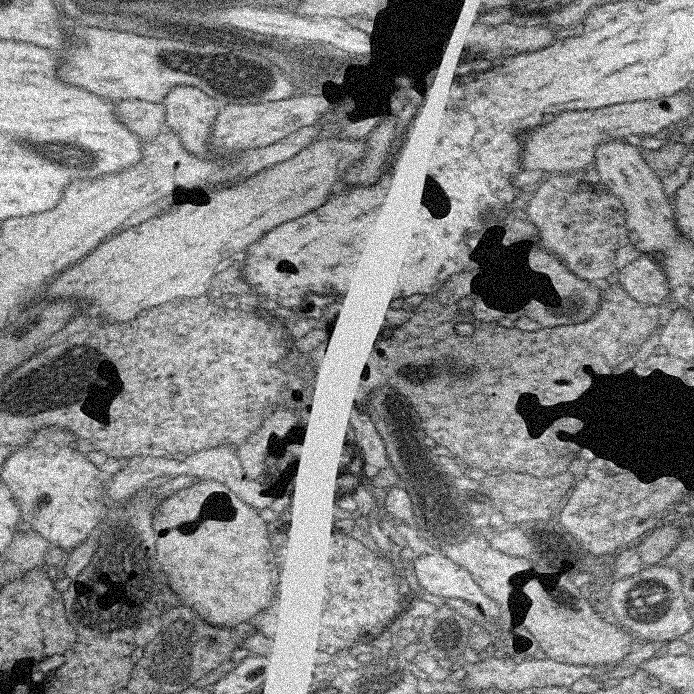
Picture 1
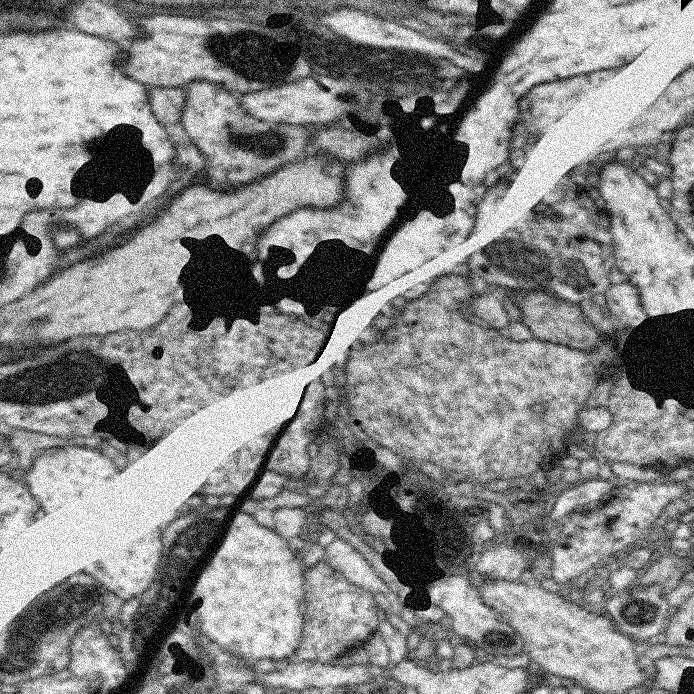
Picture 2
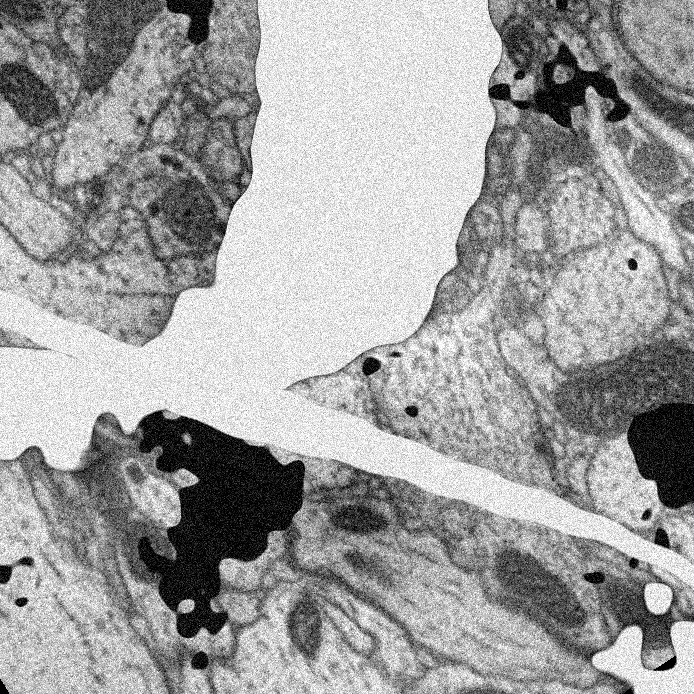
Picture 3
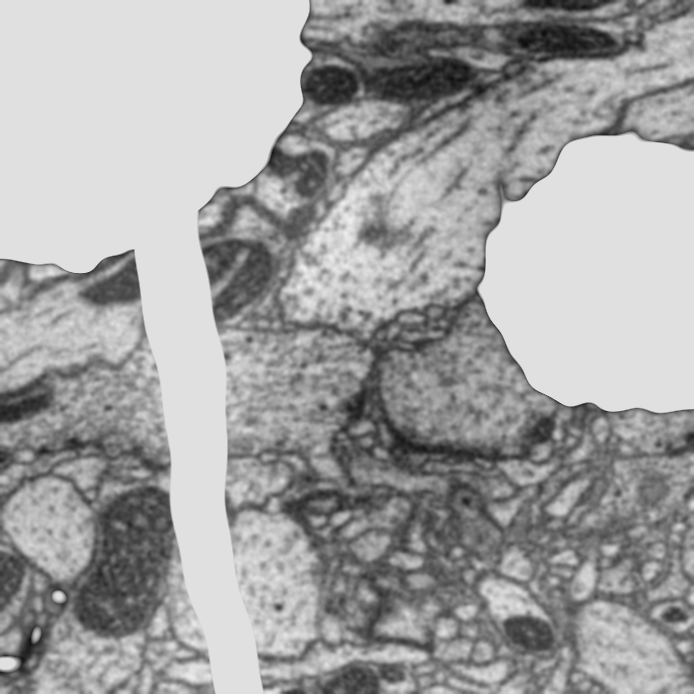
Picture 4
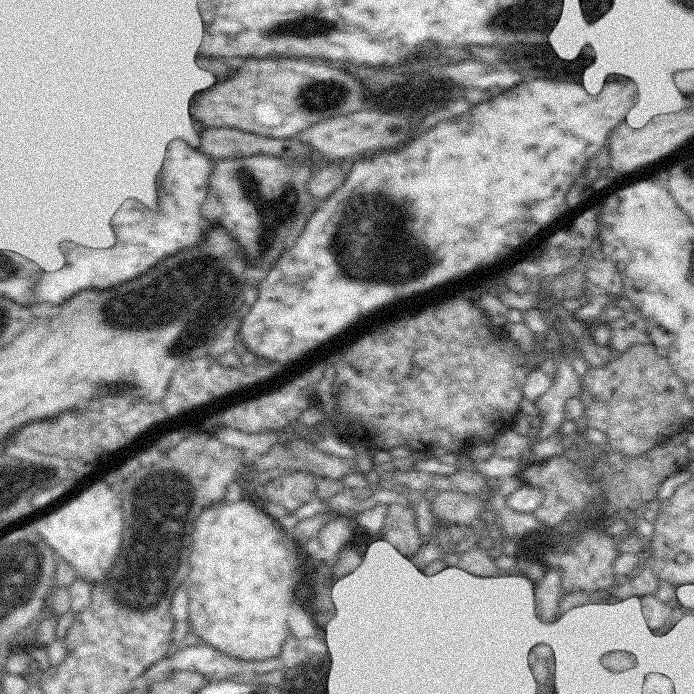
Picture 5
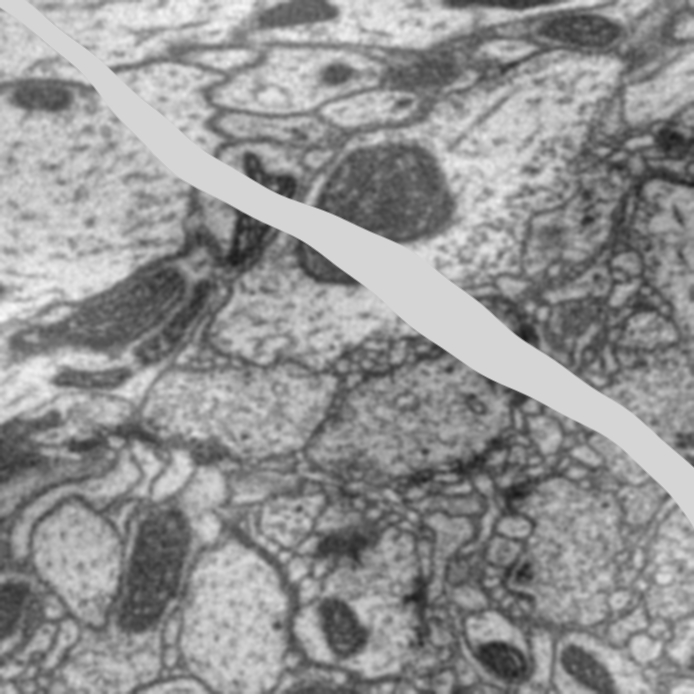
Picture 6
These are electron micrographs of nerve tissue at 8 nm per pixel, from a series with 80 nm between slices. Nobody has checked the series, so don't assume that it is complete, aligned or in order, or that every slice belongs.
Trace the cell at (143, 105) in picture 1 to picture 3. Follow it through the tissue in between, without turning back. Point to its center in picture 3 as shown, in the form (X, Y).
(242, 608)

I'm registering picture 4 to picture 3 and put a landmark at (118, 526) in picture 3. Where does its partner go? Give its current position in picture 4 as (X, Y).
(351, 72)

